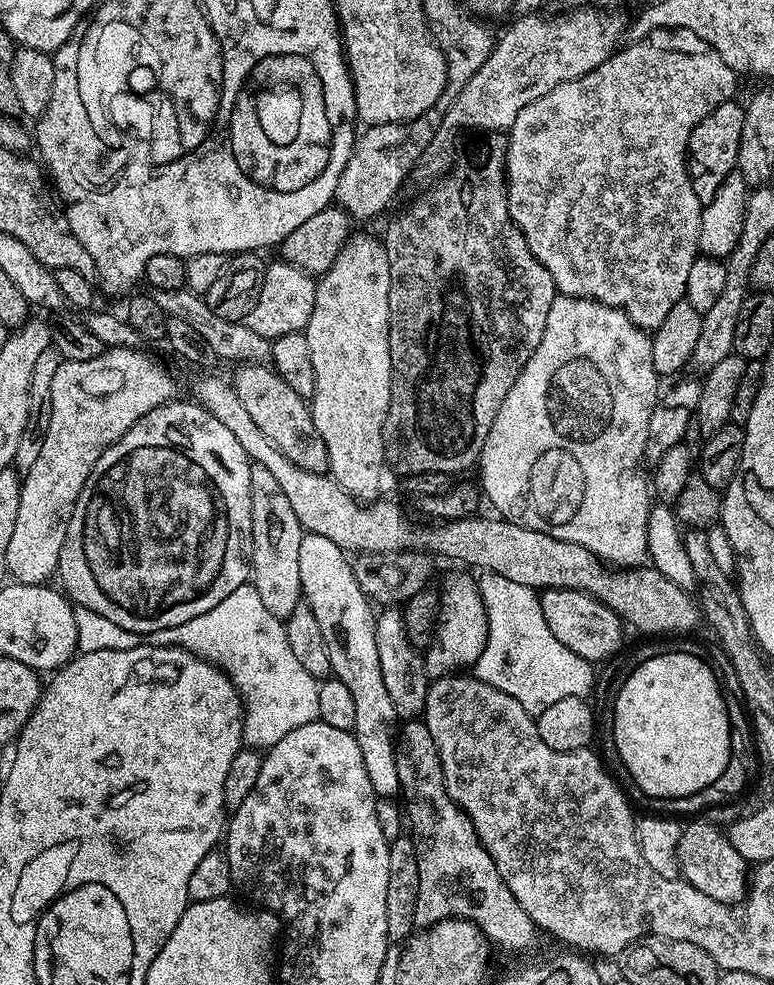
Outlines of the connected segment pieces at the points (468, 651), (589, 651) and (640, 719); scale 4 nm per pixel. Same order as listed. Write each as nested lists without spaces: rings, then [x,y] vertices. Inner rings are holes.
[[[452,580],[448,586],[448,593],[438,604],[434,639],[423,653],[424,669],[432,678],[459,673],[463,664],[473,665],[486,646],[488,637],[488,619],[477,585],[473,581],[471,584],[468,580]]]
[[[546,588],[539,593],[538,599],[542,618],[546,618],[546,626],[550,626],[550,634],[554,634],[566,650],[574,650],[574,654],[589,662],[608,662],[617,655],[615,652],[624,640],[625,625],[604,601],[578,588]]]
[[[644,644],[641,648],[634,649],[628,656],[628,664],[632,668],[637,668],[625,680],[627,662],[617,659],[609,663],[605,667],[609,668],[601,676],[599,673],[594,684],[594,692],[600,696],[617,695],[616,709],[610,712],[607,725],[613,730],[625,773],[630,778],[632,775],[633,782],[646,795],[679,802],[690,794],[711,789],[734,753],[730,746],[730,726],[722,684],[721,681],[716,681],[711,666],[692,652],[664,652],[661,656],[656,656],[659,652],[660,648],[656,644]]]

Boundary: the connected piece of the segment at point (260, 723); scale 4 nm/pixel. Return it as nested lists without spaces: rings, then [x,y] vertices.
[[[249,582],[238,586],[234,594],[226,594],[214,610],[206,610],[206,614],[198,614],[198,618],[190,618],[190,622],[182,622],[182,626],[174,626],[166,630],[154,630],[147,633],[147,643],[158,646],[184,648],[195,656],[212,661],[221,667],[232,679],[233,686],[244,702],[244,744],[255,750],[273,748],[290,730],[298,730],[298,726],[306,726],[318,719],[318,690],[320,684],[317,677],[302,670],[298,658],[290,651],[286,642],[286,634],[282,620],[270,614],[261,601],[255,586]]]

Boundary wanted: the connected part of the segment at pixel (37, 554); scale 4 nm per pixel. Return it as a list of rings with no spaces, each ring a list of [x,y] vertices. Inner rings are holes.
[[[110,348],[90,358],[90,362],[64,360],[54,373],[52,403],[47,409],[48,422],[40,441],[38,462],[23,473],[14,534],[10,534],[10,546],[6,546],[6,558],[2,561],[15,583],[47,585],[51,581],[48,579],[57,575],[68,523],[74,514],[78,494],[82,494],[82,486],[86,486],[86,478],[90,478],[90,470],[105,450],[118,442],[130,426],[134,426],[134,422],[141,420],[159,404],[167,404],[173,399],[171,378],[142,353],[134,348]]]

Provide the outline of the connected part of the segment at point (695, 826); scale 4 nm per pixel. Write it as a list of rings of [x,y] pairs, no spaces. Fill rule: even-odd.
[[[696,818],[683,825],[676,851],[679,875],[685,884],[723,904],[738,904],[746,895],[746,861],[704,821]]]

